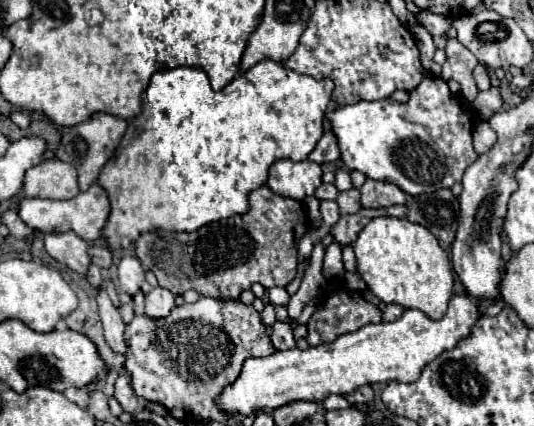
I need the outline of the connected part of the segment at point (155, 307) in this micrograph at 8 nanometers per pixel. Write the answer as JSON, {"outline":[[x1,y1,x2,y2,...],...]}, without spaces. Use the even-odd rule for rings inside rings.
{"outline":[[156,286,146,294,146,316,150,318,164,318,172,312,174,306,174,294,166,288]]}

